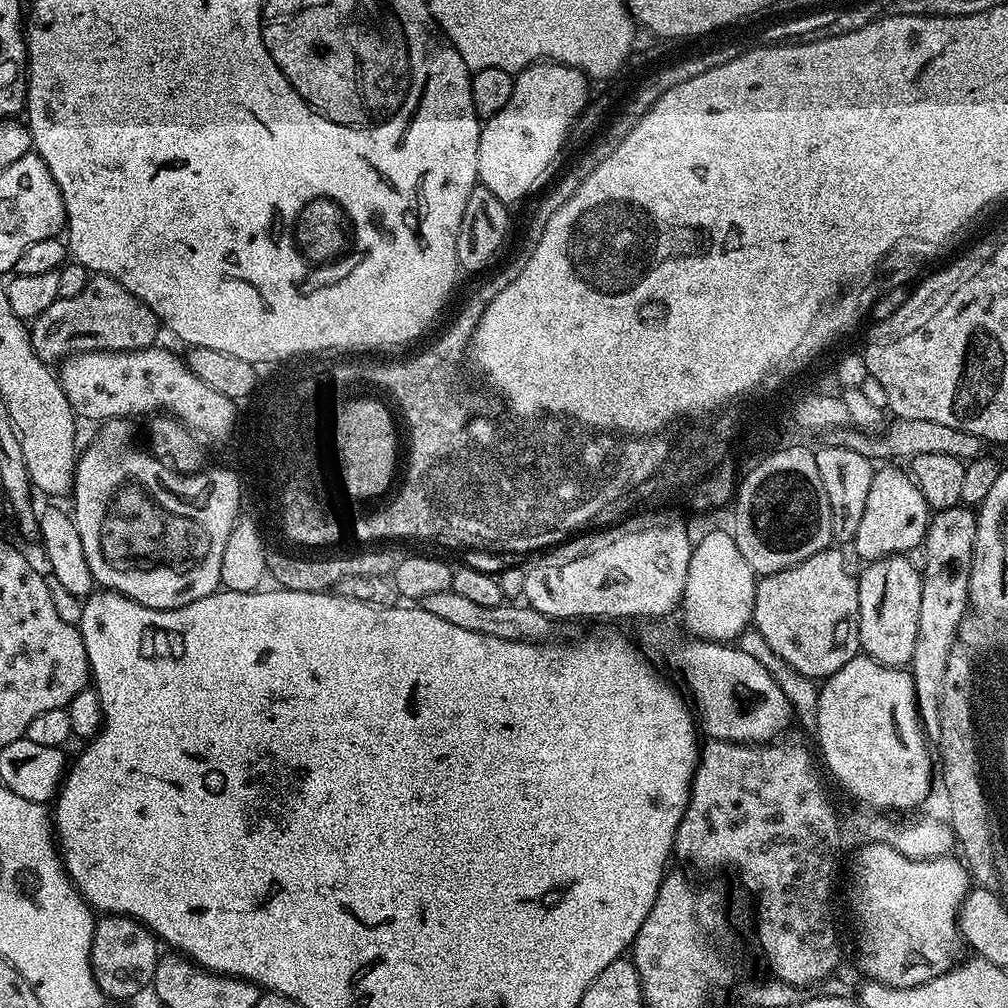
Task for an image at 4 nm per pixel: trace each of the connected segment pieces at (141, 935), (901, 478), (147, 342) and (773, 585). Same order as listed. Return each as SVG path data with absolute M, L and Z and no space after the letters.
M104 914L94 926L94 938L90 946L92 976L98 982L105 997L128 1000L147 989L154 978L156 963L162 955L162 948L152 930L140 924L132 916Z
M884 466L884 468L875 473L873 475L872 481L870 482L870 495L866 497L866 510L862 510L862 523L858 526L858 534L856 535L856 539L854 541L854 547L856 547L856 552L858 555L864 559L864 562L871 562L874 560L881 560L882 558L886 558L887 556L899 556L901 554L911 553L911 548L919 549L921 545L924 543L924 537L928 535L928 526L930 523L930 509L928 507L928 503L926 502L926 498L922 494L922 490L916 484L915 480L912 479L911 475L907 471L904 472L900 468L888 468L892 466Z
M99 274L89 275L82 290L74 297L55 300L42 314L31 321L32 345L45 362L63 361L77 352L129 352L151 348L162 325L154 310L146 306L126 286L114 278Z
M833 546L790 566L781 572L761 576L756 582L752 624L760 631L764 644L784 664L789 664L800 676L809 676L815 682L823 682L833 676L846 662L861 651L860 615L858 614L857 577L852 576L844 556Z

